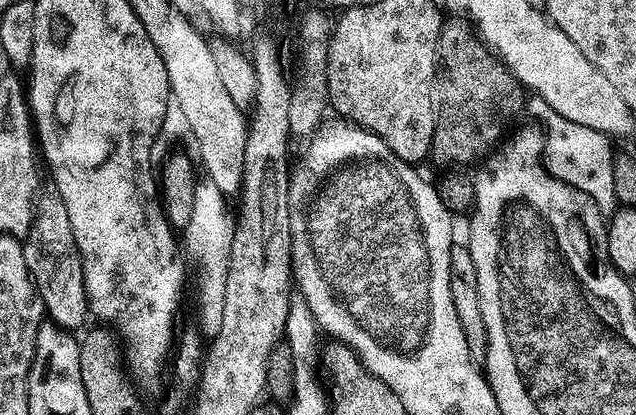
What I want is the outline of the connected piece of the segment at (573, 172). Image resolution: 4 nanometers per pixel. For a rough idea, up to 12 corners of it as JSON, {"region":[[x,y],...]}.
{"region":[[537,95],[545,169],[616,209],[614,141]]}

